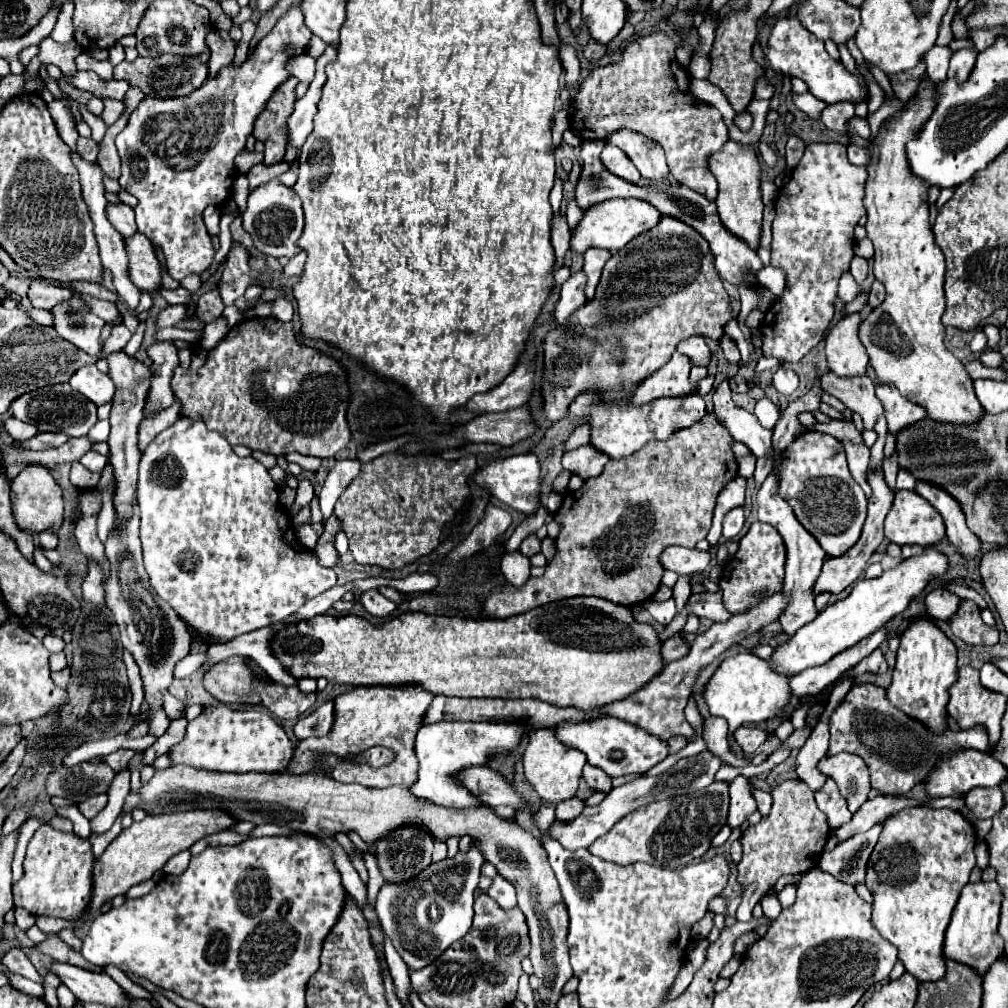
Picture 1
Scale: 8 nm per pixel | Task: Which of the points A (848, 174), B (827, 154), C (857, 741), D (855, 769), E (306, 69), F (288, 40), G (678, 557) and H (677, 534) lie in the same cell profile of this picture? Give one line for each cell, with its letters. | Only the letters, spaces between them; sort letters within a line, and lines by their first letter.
A B
C
D
E
F
G
H

